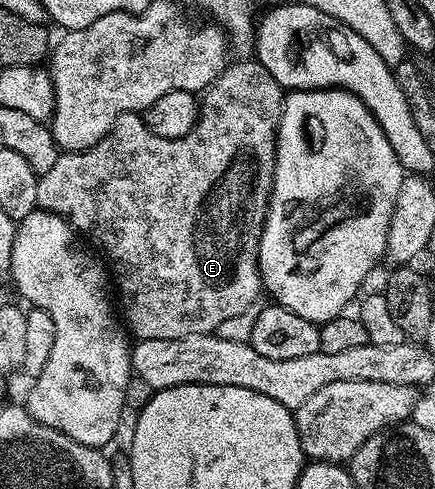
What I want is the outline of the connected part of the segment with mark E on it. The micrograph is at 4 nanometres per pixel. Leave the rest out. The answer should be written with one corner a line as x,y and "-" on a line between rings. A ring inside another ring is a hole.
249,58
240,60
237,64
229,63
203,93
200,117
196,119
190,134
182,138
158,138
158,134
148,129
143,115
127,112
116,119
112,129
93,148
88,148
85,152
61,151
54,167
38,177
37,205
43,211
64,217
81,237
89,236
108,255
107,263
114,277
114,288
120,291
120,304
124,307
122,320
127,331
136,340
207,336
215,333
216,328
222,326
222,322
234,318
234,314
242,314
261,299
260,235
264,230
264,219
268,216
268,204
272,198
272,180
276,170
276,132
280,128
285,95
285,89
280,87
274,74
270,74
270,70
266,70
266,66
262,66
259,60

